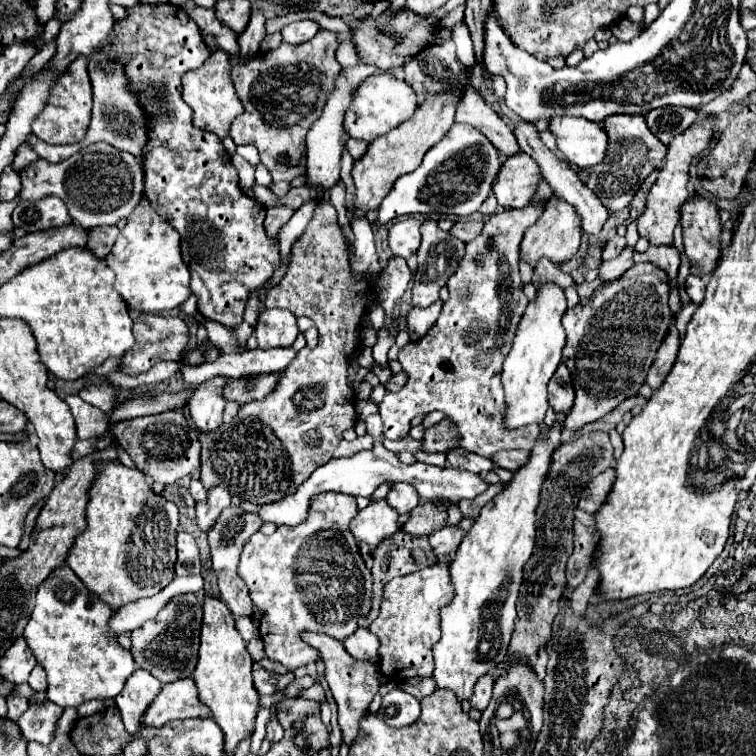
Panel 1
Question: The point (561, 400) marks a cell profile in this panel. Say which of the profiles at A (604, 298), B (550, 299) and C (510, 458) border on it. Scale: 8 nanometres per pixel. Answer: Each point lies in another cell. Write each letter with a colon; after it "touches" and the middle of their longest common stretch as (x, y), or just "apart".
A: touches (572, 384)
B: touches (549, 381)
C: apart

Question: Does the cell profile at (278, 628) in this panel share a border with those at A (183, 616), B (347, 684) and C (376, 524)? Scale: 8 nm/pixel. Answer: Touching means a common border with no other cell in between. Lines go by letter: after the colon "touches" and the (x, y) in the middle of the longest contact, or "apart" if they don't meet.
A: apart
B: touches (318, 632)
C: touches (351, 530)

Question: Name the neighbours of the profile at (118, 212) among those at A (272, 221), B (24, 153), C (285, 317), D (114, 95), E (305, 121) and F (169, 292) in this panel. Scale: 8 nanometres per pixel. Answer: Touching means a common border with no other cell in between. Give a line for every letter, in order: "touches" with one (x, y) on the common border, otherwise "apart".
A: apart
B: touches (28, 165)
C: apart
D: touches (88, 145)
E: apart
F: touches (135, 208)

